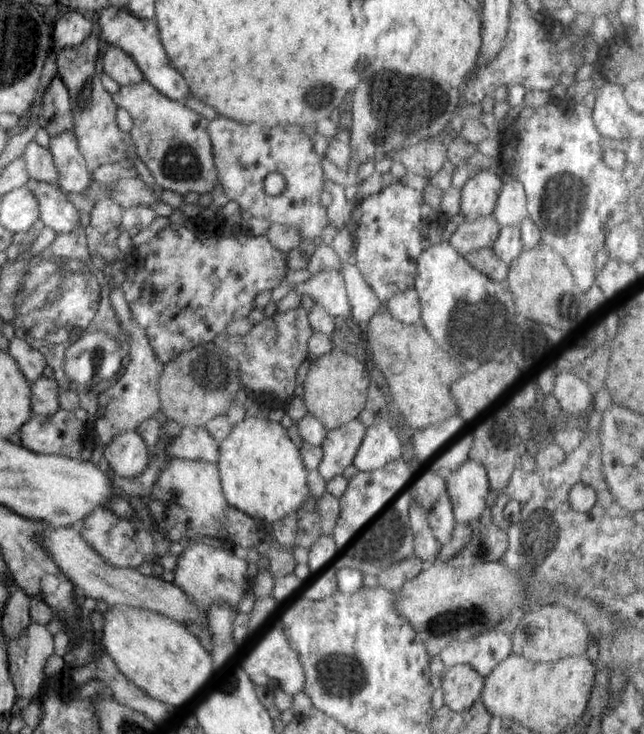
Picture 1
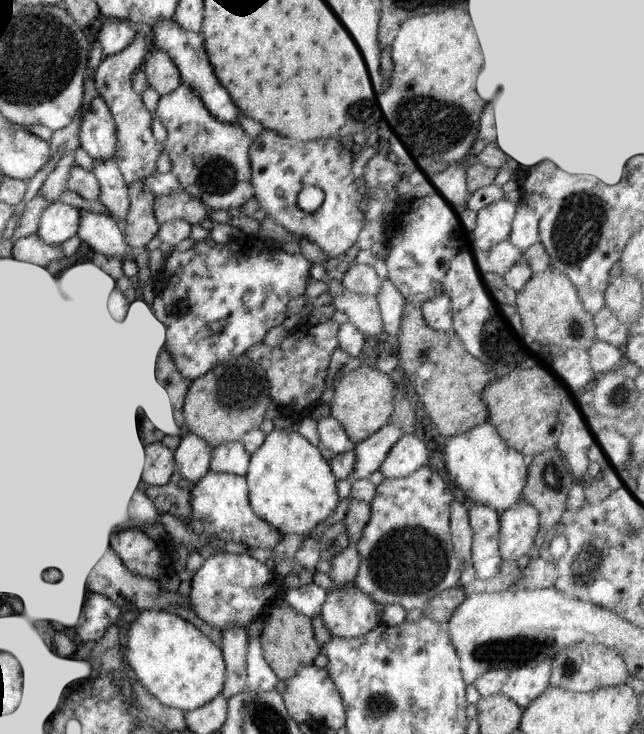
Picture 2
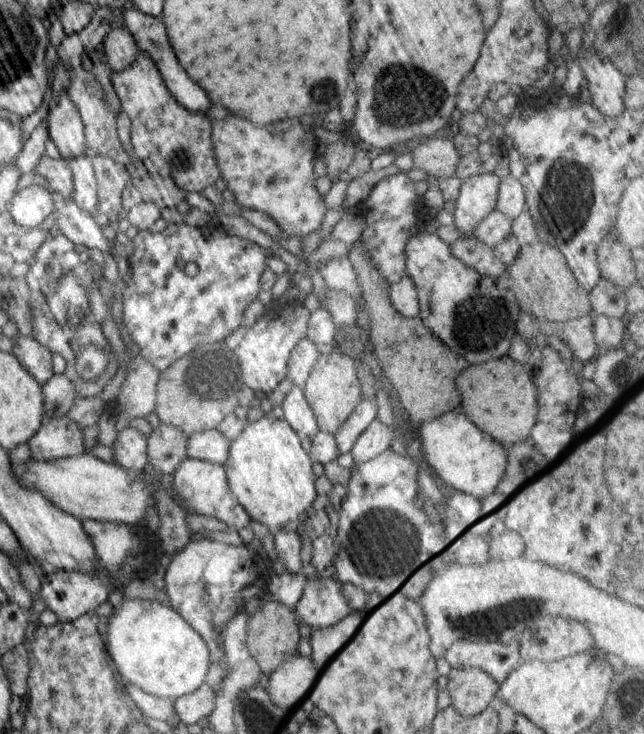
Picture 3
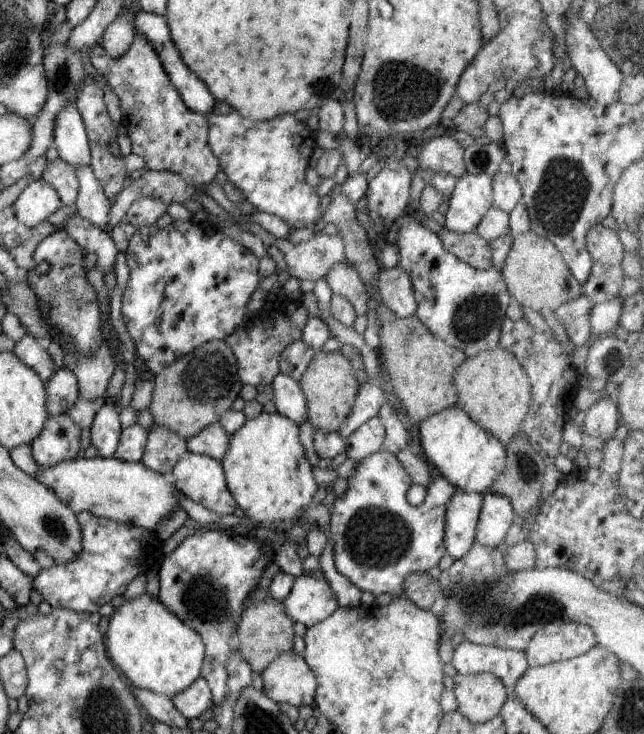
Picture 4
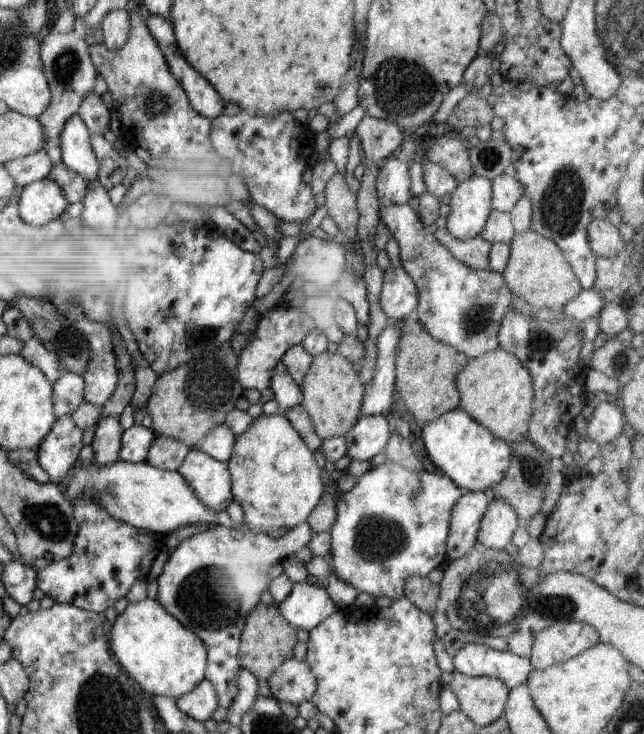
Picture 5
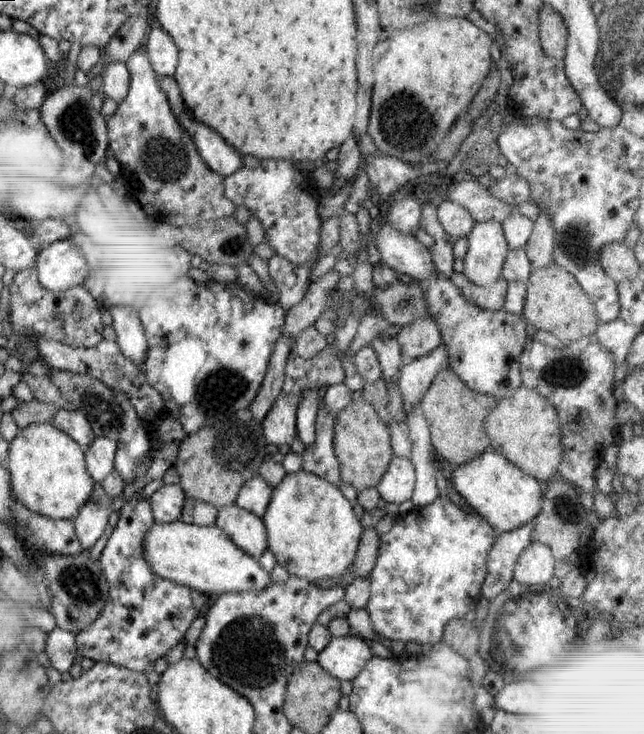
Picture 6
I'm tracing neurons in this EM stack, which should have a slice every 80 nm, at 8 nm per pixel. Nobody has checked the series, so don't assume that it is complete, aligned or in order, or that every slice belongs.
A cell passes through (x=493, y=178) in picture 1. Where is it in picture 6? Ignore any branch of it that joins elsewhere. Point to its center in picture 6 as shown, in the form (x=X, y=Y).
(x=484, y=264)

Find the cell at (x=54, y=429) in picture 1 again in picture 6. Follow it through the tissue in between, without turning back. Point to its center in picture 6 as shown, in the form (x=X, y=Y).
(x=89, y=522)

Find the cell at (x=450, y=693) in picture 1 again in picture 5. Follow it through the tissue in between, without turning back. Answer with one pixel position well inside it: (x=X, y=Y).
(x=483, y=699)

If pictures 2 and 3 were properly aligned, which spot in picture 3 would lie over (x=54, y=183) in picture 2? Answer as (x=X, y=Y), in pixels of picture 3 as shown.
(x=18, y=167)

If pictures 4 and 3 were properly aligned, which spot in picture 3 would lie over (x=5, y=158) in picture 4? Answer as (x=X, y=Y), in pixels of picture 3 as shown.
(x=6, y=159)

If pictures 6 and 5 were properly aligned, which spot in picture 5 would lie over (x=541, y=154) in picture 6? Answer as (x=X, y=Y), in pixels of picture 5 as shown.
(x=533, y=119)

